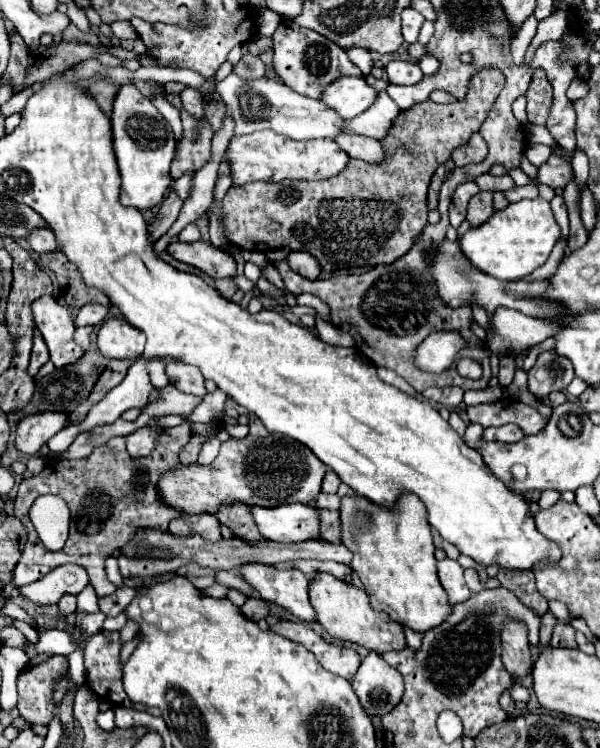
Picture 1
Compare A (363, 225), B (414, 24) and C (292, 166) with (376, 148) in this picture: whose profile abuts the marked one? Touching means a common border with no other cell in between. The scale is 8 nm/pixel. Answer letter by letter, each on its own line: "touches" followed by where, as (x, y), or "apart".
A: touches (373, 163)
B: apart
C: touches (342, 149)

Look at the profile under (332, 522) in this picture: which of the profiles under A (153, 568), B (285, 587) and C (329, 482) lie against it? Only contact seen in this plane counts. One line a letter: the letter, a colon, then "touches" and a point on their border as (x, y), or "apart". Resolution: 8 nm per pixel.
A: touches (331, 542)
B: apart
C: apart

